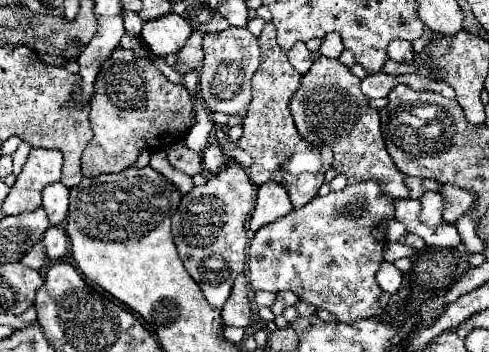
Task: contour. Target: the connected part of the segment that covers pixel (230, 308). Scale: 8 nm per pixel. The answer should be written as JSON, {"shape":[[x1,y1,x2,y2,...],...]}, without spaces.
{"shape":[[245,275,235,279,233,291,223,307,225,325,247,327,251,323,251,301,249,301,249,281]]}

